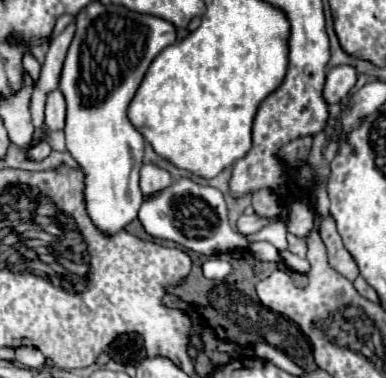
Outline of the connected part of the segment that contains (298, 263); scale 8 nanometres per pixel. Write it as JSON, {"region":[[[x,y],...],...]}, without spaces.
{"region":[[[288,249],[280,251],[280,257],[284,259],[284,263],[286,263],[290,269],[294,269],[294,271],[298,271],[298,273],[308,273],[308,271],[310,271],[308,261],[302,259],[302,257],[298,257],[298,255],[294,255],[294,253],[288,251]]]}

